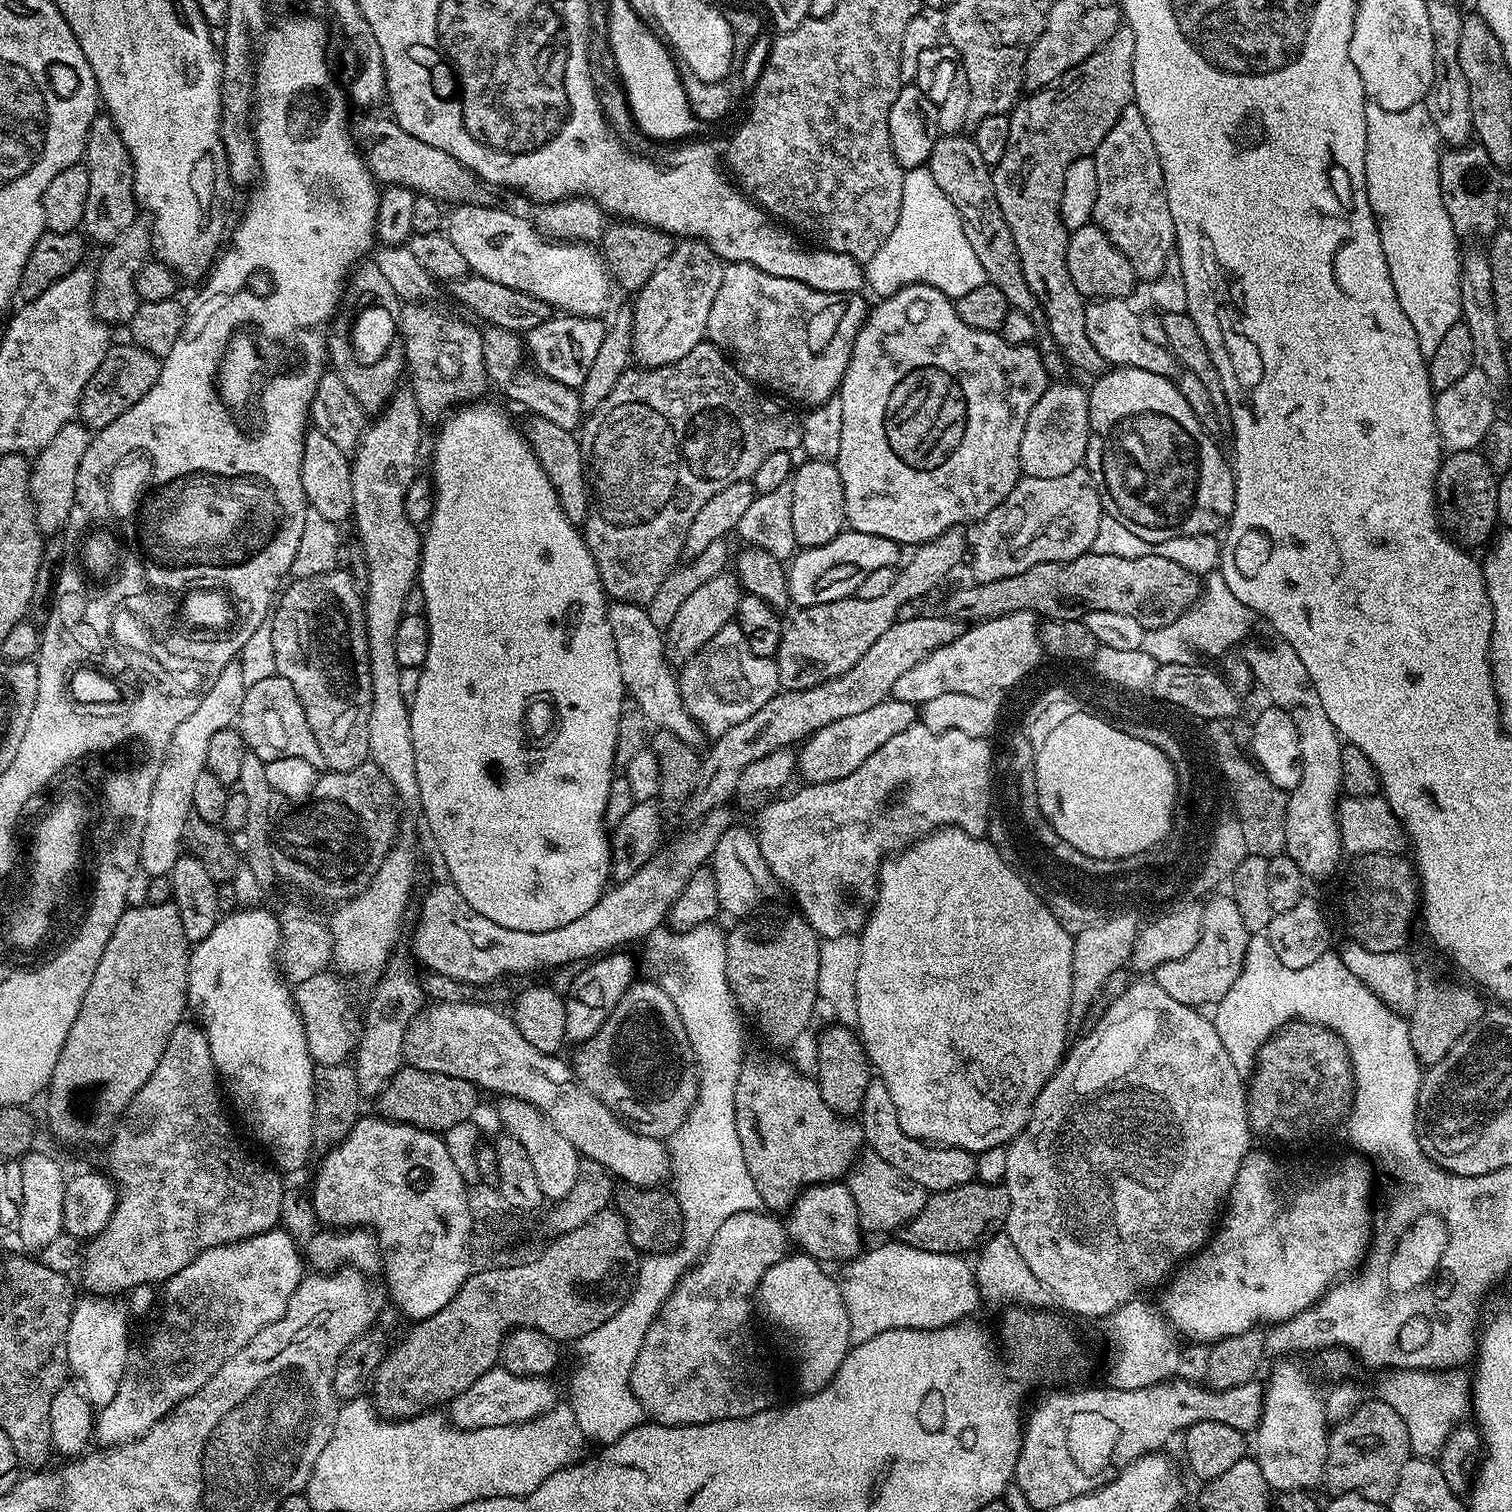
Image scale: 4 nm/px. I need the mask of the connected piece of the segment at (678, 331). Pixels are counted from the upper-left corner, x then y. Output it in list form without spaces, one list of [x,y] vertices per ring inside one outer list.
[[[684,238],[673,247],[670,258],[650,274],[650,282],[635,293],[634,311],[632,314],[632,355],[637,365],[646,368],[661,368],[670,362],[678,362],[678,358],[686,358],[694,346],[705,339],[710,318],[710,306],[714,306],[714,298],[718,294],[718,286],[722,286],[722,274],[725,261],[710,250],[704,240]]]

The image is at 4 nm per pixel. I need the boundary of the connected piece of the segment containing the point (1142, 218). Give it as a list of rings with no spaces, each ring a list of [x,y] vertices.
[[[1136,103],[1118,114],[1118,122],[1110,126],[1110,134],[1102,138],[1094,159],[1098,170],[1098,198],[1094,202],[1092,220],[1126,256],[1141,281],[1150,282],[1162,274],[1166,258],[1176,247],[1174,218],[1170,218],[1170,202],[1166,202],[1166,186],[1154,138],[1146,130],[1146,118]]]

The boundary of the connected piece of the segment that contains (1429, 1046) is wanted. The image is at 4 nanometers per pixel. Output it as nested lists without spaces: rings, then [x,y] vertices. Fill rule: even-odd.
[[[1417,975],[1416,1001],[1406,1019],[1410,1046],[1414,1046],[1414,1054],[1420,1059],[1421,1065],[1431,1066],[1442,1062],[1458,1038],[1469,1032],[1484,1015],[1486,1004],[1479,1000],[1481,997],[1475,991],[1472,992],[1467,992],[1464,988],[1447,988],[1432,976]]]

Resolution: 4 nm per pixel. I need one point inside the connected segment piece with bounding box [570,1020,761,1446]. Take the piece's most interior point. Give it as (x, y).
(712, 1183)

